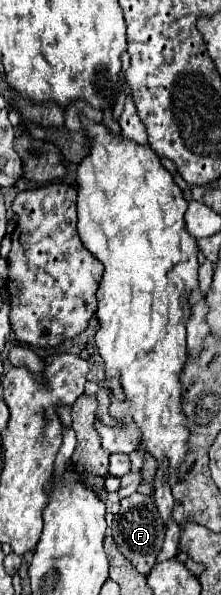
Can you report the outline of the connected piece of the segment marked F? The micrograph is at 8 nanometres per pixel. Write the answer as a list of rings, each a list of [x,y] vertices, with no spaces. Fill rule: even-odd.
[[[133,493],[121,499],[121,509],[113,521],[113,537],[121,553],[135,565],[135,569],[143,575],[149,575],[151,567],[155,565],[155,557],[161,551],[163,537],[165,537],[165,525],[157,513],[153,499],[141,493]]]

